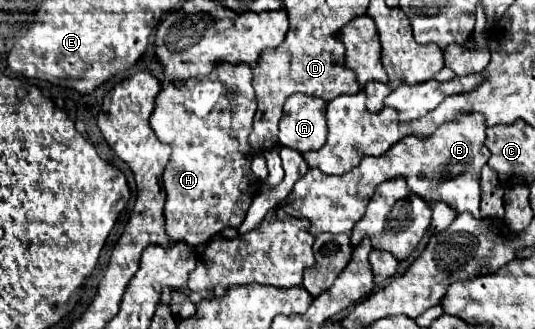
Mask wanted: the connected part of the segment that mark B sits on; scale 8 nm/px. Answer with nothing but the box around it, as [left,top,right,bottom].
[281,114,489,236]

